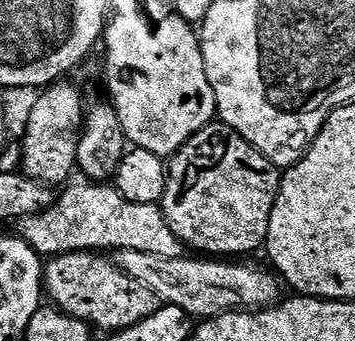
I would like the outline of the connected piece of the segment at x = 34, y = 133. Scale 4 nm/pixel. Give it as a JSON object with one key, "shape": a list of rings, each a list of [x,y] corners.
{"shape":[[[70,81],[51,83],[39,94],[42,96],[35,101],[26,119],[26,132],[20,137],[21,174],[43,185],[65,184],[71,178],[69,175],[75,174],[78,165],[78,146],[88,107],[82,104],[81,89],[66,82]]]}

